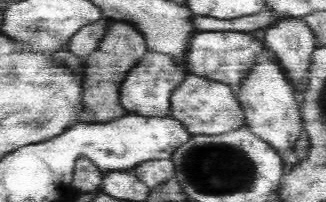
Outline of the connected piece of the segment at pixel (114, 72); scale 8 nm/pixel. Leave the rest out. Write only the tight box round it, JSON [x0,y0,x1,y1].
[80,21,148,124]

